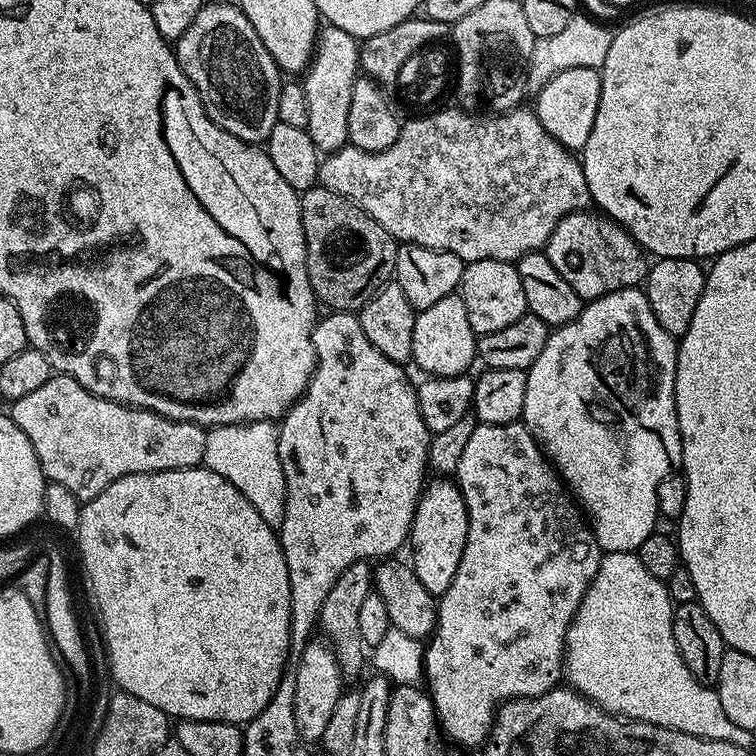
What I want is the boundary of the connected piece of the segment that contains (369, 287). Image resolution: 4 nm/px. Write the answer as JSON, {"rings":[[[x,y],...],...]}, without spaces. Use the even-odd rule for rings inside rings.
{"rings":[[[319,186],[306,190],[301,195],[300,213],[308,255],[308,277],[317,301],[323,307],[325,304],[325,309],[334,312],[359,313],[365,302],[393,279],[398,241],[385,228],[378,226],[378,222],[371,220],[358,206]]]}

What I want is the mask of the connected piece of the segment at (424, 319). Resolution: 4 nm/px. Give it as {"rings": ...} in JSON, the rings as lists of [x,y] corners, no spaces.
{"rings":[[[458,294],[447,296],[416,313],[411,363],[417,364],[428,376],[465,375],[476,360],[477,339],[470,326],[470,314],[466,314],[466,302]]]}

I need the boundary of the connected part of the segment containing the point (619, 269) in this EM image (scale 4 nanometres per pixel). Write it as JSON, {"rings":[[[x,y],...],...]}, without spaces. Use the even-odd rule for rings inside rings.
{"rings":[[[592,210],[566,214],[566,218],[562,218],[562,222],[558,222],[558,226],[554,226],[554,234],[550,234],[546,245],[546,255],[550,266],[554,266],[554,270],[558,270],[558,274],[562,274],[562,278],[566,278],[566,282],[570,282],[574,294],[578,294],[580,299],[585,302],[594,301],[599,296],[605,296],[614,290],[640,288],[648,279],[650,260],[644,249],[616,221]]]}

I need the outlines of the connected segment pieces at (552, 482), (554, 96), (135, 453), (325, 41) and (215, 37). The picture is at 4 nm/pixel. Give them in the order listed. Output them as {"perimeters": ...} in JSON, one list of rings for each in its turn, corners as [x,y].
{"perimeters":[[[[523,422],[514,424],[477,423],[474,434],[470,434],[470,439],[466,442],[462,458],[458,458],[454,479],[466,502],[466,514],[468,515],[466,550],[462,550],[462,562],[458,562],[458,574],[454,574],[454,582],[450,582],[450,590],[446,590],[443,596],[439,597],[436,627],[432,635],[427,637],[428,648],[423,649],[423,679],[426,681],[426,691],[432,698],[432,705],[443,735],[461,749],[462,747],[479,749],[487,741],[488,734],[492,731],[492,721],[496,719],[496,709],[503,701],[541,696],[561,683],[564,667],[564,639],[586,590],[596,577],[602,553],[589,521],[582,515],[575,499],[566,491],[566,485],[560,479],[556,469],[552,467],[552,461],[544,455],[544,449],[540,447],[532,431]]],[[[594,68],[562,70],[550,78],[540,92],[535,93],[534,111],[548,133],[564,148],[583,150],[590,130],[594,130],[594,114],[598,114],[600,73]]],[[[53,374],[38,386],[38,390],[26,394],[26,398],[11,401],[10,408],[12,421],[26,438],[30,438],[30,446],[34,446],[34,454],[38,454],[45,481],[66,486],[66,490],[82,502],[93,500],[110,486],[110,482],[126,478],[126,474],[199,468],[204,463],[208,434],[200,425],[171,420],[145,408],[129,408],[126,404],[96,396],[69,376]]],[[[325,23],[318,32],[312,62],[302,76],[310,117],[308,133],[310,138],[314,138],[314,146],[322,154],[337,152],[339,148],[348,144],[350,94],[354,94],[354,82],[359,72],[360,44],[356,37],[346,34],[346,30],[338,30],[338,26]]],[[[205,3],[188,30],[175,41],[174,51],[180,68],[199,93],[205,116],[247,144],[267,141],[278,122],[282,73],[239,5]]]]}

